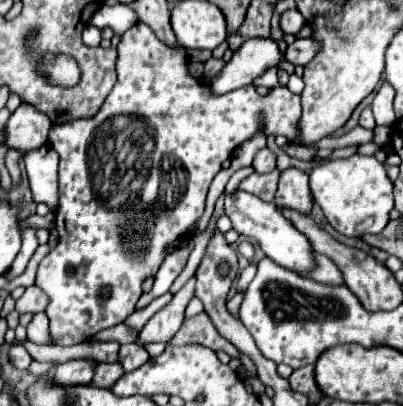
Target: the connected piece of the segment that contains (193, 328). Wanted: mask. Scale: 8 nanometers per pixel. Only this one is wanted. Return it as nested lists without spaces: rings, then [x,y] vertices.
[[[199,313],[191,319],[185,319],[181,329],[177,331],[177,335],[169,341],[171,345],[189,345],[189,343],[199,343],[203,347],[209,347],[213,351],[223,349],[229,357],[239,359],[237,349],[233,349],[229,345],[229,341],[221,339],[221,335],[217,333],[217,329],[213,329],[213,323],[209,321],[209,317],[205,317],[205,313]]]

